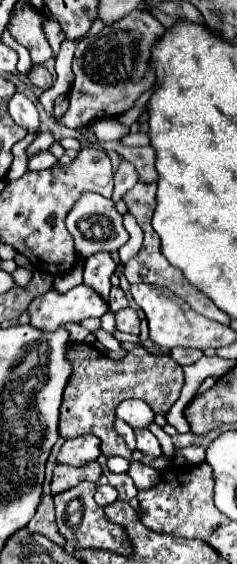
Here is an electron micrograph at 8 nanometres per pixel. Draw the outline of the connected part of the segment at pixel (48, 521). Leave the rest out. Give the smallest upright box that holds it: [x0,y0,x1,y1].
[28,494,64,544]

